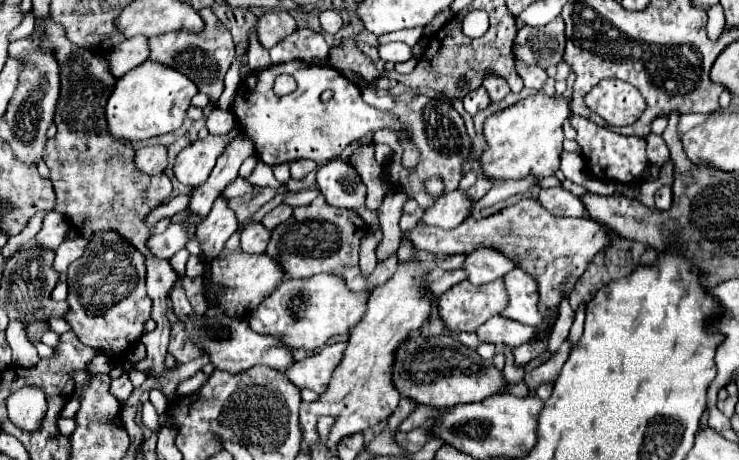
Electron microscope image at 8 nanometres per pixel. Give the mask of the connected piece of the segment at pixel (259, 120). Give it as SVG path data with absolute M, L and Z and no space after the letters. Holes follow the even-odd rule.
M298 61L272 65L264 71L254 71L242 85L234 99L232 113L238 117L242 131L254 141L256 155L266 165L292 163L298 159L312 159L324 165L336 159L350 143L360 141L364 135L378 129L392 129L402 143L402 165L414 169L420 163L420 149L410 143L404 131L404 123L394 113L382 113L362 101L358 85L342 77L334 67L304 67ZM278 75L290 75L296 81L296 89L288 95L274 93L274 79ZM322 91L334 91L330 101L320 101Z

